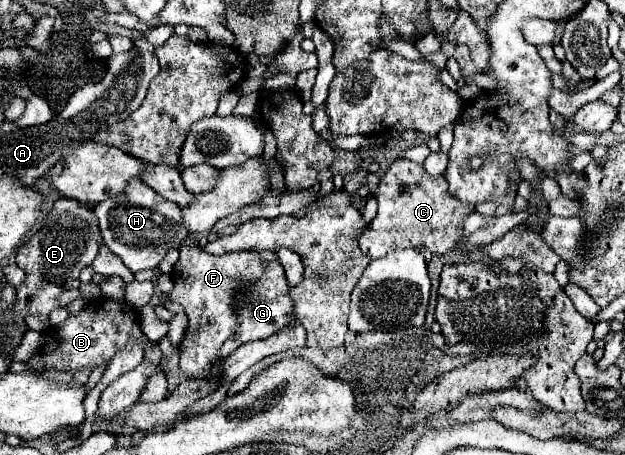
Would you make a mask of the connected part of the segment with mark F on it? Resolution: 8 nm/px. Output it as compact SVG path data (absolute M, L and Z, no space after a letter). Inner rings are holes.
M200 246L180 248L180 258L172 270L174 288L167 297L168 300L184 306L184 312L190 320L186 328L186 336L178 346L180 370L186 378L198 378L204 372L204 368L216 362L218 348L236 330L232 294L242 282L258 278L262 274L262 268L264 268L264 262L258 258L256 252L230 252L222 256L212 256L204 252Z

